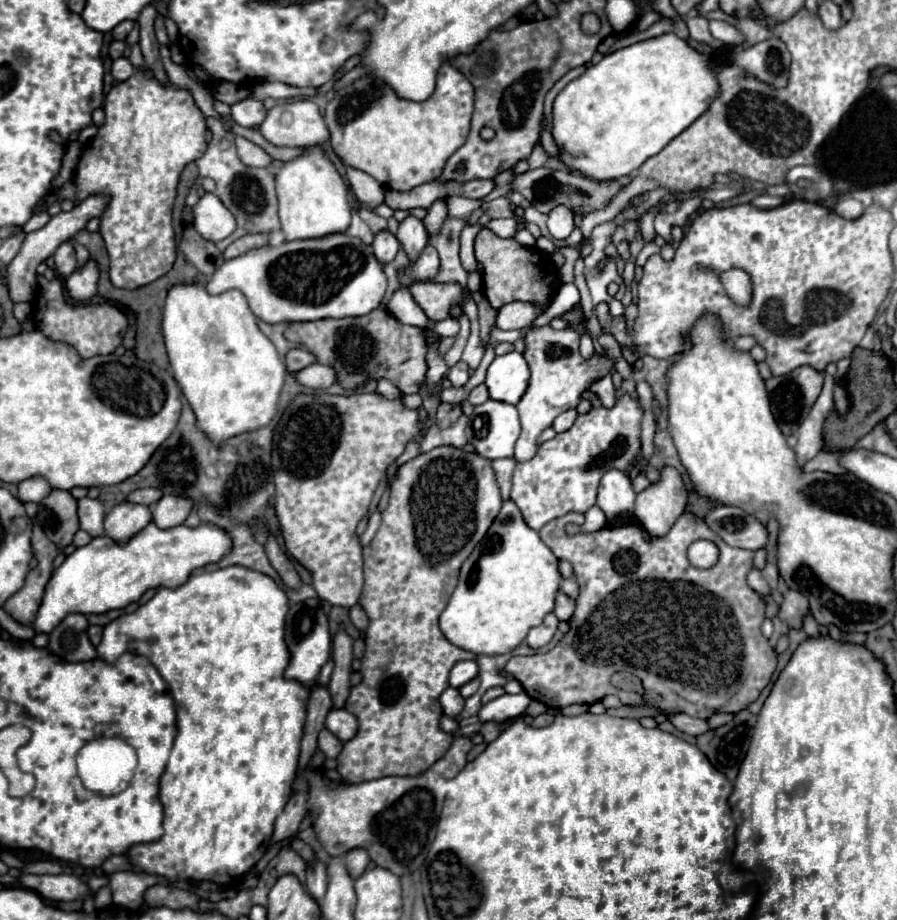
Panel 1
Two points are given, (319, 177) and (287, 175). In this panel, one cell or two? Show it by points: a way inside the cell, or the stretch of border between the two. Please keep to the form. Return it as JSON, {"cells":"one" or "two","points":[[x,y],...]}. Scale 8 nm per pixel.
{"cells":"one","points":[[288,171]]}

